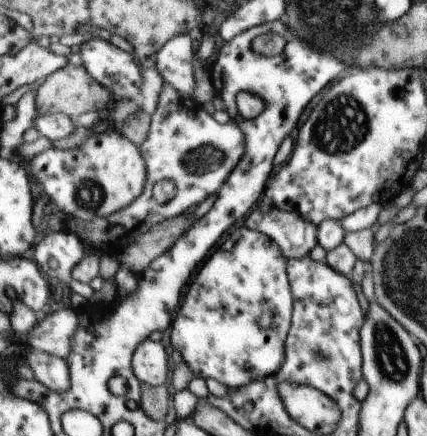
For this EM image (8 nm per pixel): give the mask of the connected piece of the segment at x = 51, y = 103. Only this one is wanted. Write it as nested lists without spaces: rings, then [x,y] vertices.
[[[68,65],[59,69],[55,74],[49,75],[37,91],[37,115],[66,114],[76,119],[82,113],[96,111],[104,114],[104,107],[115,99],[110,88],[100,83],[84,65]]]

